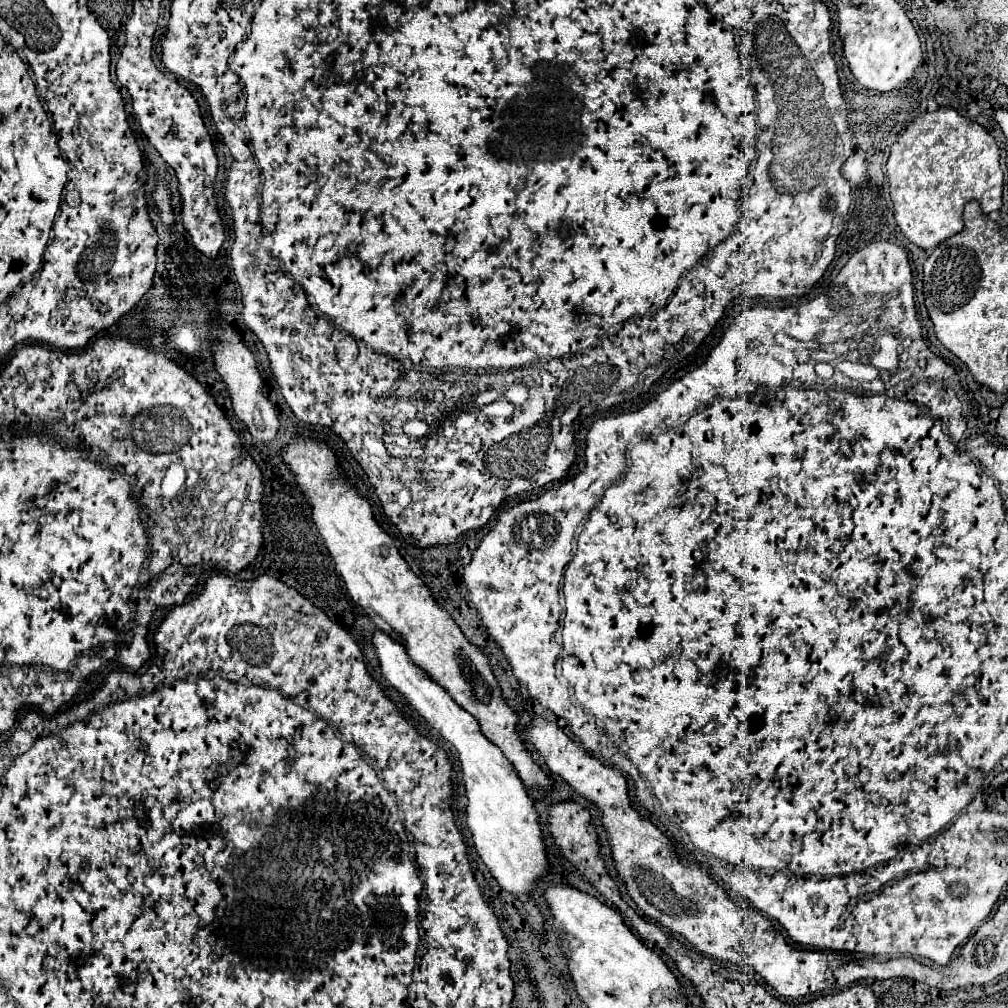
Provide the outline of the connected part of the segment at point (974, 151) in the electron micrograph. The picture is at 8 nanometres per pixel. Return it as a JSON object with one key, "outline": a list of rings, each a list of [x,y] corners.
{"outline":[[[939,107],[933,113],[921,113],[891,147],[887,161],[887,177],[891,187],[891,199],[895,209],[895,221],[903,235],[917,247],[929,251],[935,249],[945,239],[953,237],[963,229],[963,205],[975,199],[981,211],[987,215],[1001,209],[1003,191],[1003,171],[999,167],[999,147],[985,127],[963,117],[951,107]]]}

